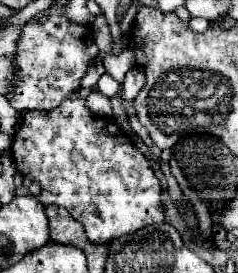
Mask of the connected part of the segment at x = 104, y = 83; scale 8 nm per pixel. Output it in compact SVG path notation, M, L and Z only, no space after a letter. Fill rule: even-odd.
M107 72L99 78L97 88L99 88L99 92L101 92L103 96L107 96L107 98L111 98L111 96L115 96L115 94L119 92L119 84L117 84L117 82L107 74Z

